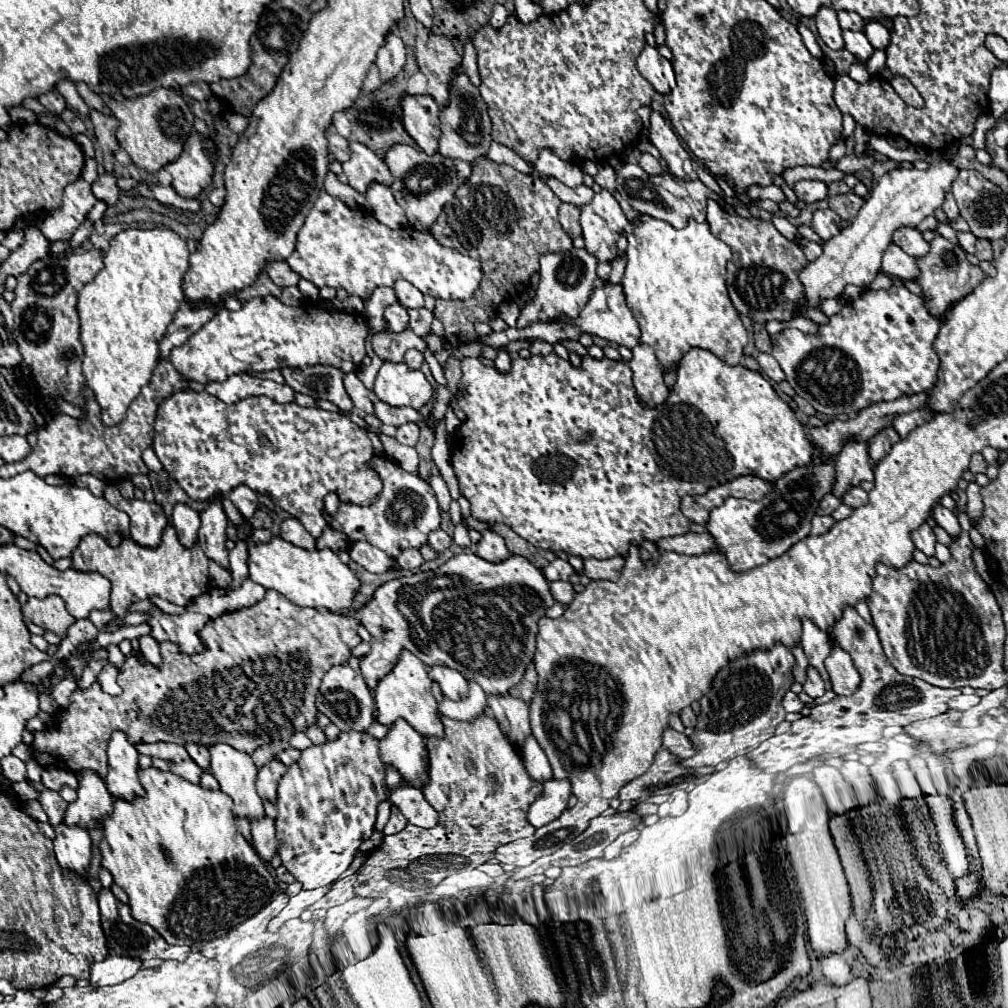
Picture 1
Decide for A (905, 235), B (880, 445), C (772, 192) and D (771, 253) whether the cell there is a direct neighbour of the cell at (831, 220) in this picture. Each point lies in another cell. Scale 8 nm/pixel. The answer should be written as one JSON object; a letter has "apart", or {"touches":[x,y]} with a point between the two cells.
{"A":"apart","B":"apart","C":"apart","D":"apart"}

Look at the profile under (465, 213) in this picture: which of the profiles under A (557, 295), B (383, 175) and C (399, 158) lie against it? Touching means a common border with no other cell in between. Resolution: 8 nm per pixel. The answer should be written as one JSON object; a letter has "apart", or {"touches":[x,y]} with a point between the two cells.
{"A":{"touches":[551,251]},"B":"apart","C":{"touches":[445,205]}}

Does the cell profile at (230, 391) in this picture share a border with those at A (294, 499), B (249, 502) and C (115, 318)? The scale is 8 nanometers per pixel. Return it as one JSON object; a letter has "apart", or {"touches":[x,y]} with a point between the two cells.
{"A":{"touches":[245,398]},"B":"apart","C":"apart"}

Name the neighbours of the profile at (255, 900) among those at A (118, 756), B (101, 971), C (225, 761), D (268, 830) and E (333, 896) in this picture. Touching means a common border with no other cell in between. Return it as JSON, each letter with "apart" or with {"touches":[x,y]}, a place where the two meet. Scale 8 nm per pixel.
{"A":{"touches":[136,795]},"B":{"touches":[126,956]},"C":{"touches":[231,801]},"D":{"touches":[258,853]},"E":"apart"}

